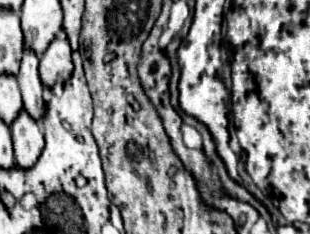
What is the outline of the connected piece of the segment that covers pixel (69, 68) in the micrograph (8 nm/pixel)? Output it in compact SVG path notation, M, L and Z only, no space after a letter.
M60 31L50 43L46 53L40 57L40 79L44 87L54 87L56 83L66 83L72 77L74 65L70 55L70 43L66 33Z

